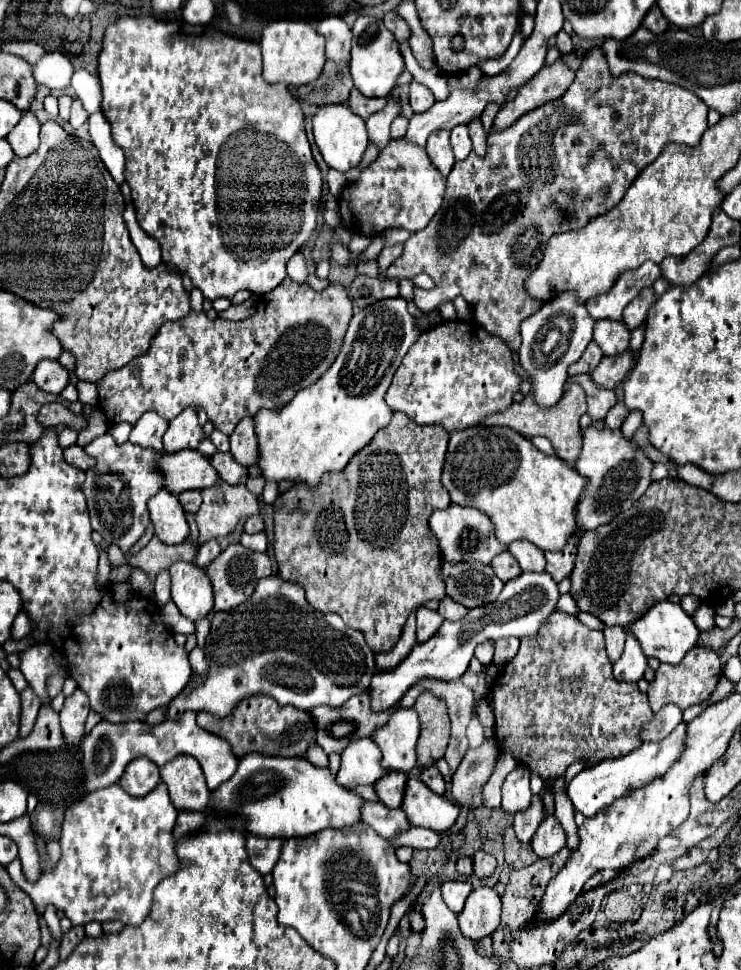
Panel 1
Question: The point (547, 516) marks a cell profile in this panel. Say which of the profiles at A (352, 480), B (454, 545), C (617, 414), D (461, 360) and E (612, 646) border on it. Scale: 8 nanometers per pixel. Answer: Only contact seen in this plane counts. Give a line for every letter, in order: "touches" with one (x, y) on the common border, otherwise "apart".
A: touches (442, 469)
B: touches (485, 515)
C: apart
D: touches (465, 428)
E: apart

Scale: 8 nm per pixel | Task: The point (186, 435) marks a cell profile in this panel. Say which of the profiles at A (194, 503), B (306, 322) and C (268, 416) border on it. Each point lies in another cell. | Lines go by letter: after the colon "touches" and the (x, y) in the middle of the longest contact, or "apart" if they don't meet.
A: apart
B: touches (184, 409)
C: apart

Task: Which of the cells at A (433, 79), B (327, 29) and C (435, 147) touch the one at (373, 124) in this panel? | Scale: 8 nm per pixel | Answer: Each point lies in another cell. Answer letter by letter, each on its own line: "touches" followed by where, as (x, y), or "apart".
A: apart
B: apart
C: apart

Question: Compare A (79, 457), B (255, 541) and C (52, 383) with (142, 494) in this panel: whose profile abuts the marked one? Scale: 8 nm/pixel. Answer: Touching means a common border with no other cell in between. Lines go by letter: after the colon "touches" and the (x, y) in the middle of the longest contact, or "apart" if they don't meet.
A: touches (91, 457)
B: apart
C: apart

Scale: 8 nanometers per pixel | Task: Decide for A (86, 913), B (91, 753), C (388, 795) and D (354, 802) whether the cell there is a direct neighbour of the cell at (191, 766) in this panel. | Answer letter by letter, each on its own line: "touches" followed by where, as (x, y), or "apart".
A: touches (169, 796)
B: touches (197, 763)
C: apart
D: touches (208, 800)

